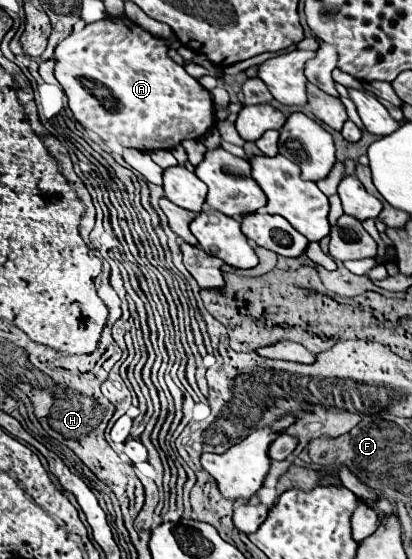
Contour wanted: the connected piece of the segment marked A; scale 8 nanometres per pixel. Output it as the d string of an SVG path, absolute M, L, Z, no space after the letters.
M105 18L73 30L55 48L55 78L63 86L69 108L79 124L93 130L105 142L119 142L127 148L143 152L171 150L183 140L203 138L215 124L215 108L211 94L167 56L163 38L157 38L135 26L129 18Z

